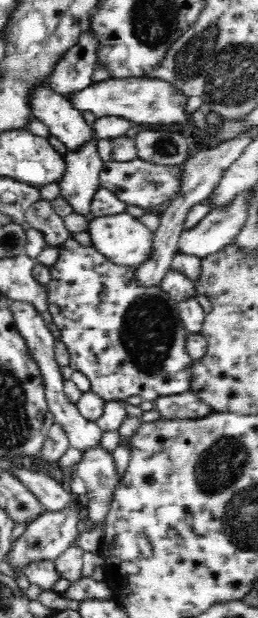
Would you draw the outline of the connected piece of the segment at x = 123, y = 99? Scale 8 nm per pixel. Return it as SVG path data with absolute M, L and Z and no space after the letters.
M126 77L120 79L106 79L96 81L80 89L72 91L66 98L72 107L80 111L91 111L97 118L104 116L125 117L134 123L147 123L149 125L177 124L189 130L187 123L186 104L188 97L175 93L170 87L171 83L162 80L152 80L144 77Z

